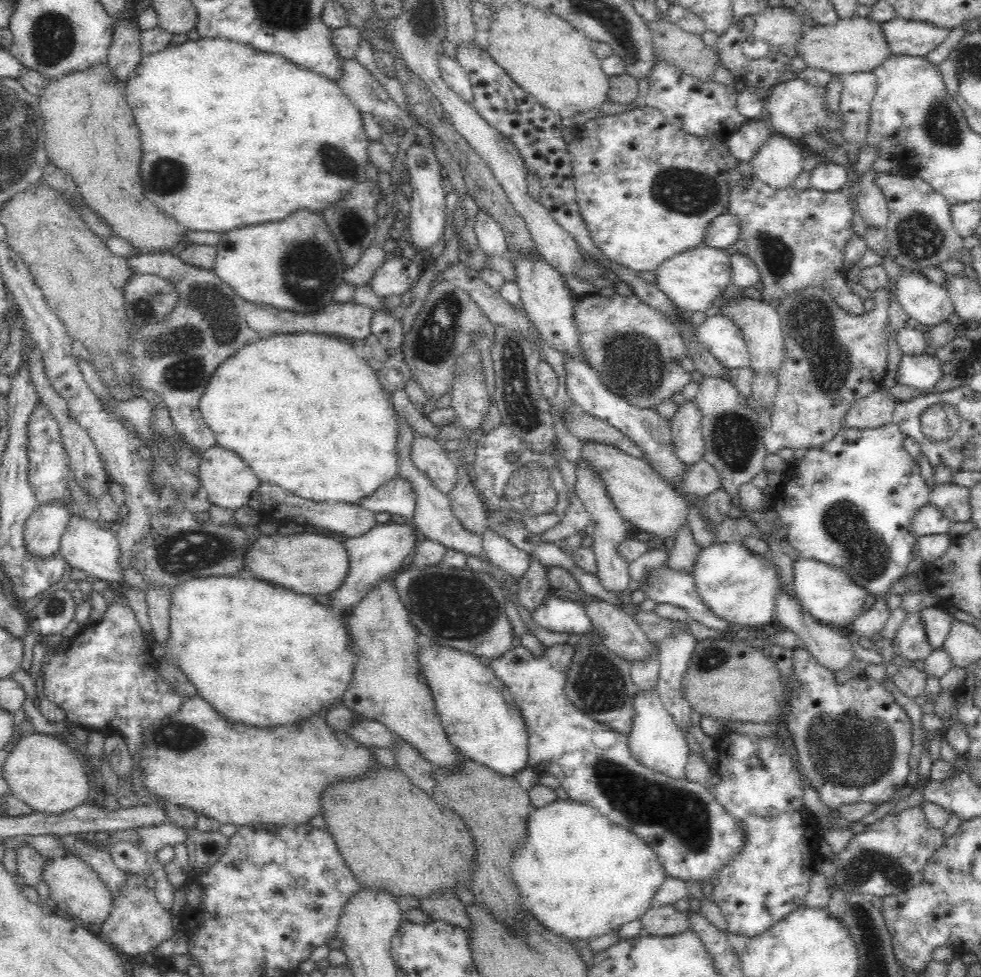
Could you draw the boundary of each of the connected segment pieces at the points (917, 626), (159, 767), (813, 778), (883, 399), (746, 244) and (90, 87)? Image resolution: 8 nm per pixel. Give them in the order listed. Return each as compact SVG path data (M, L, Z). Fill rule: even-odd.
M919 612L907 613L895 634L896 651L902 659L926 660L934 648L925 633Z
M199 695L183 700L178 714L144 729L142 741L146 746L139 762L139 768L143 770L143 785L166 802L214 818L221 825L306 825L314 816L323 816L320 800L330 785L365 775L372 766L378 766L370 749L361 746L349 734L334 731L322 716L314 716L299 725L258 728L228 721Z
M805 646L793 649L793 667L794 676L800 682L800 696L793 696L790 691L790 711L784 720L790 732L797 769L815 788L824 805L830 810L860 802L877 806L889 800L896 788L905 787L912 748L912 724L885 686L868 678L852 678L838 686L835 673L822 667Z
M883 384L876 392L854 402L846 413L843 426L852 429L878 428L893 419L896 400Z
M753 177L752 180L744 178L739 186L730 187L727 211L738 217L740 222L740 236L734 246L741 254L750 257L751 262L757 267L759 281L763 286L760 290L760 301L777 308L790 295L806 287L816 287L830 294L830 297L834 298L834 304L842 310L855 315L865 312L862 307L863 300L853 293L846 278L847 271L843 269L844 248L854 235L851 226L855 216L853 207L857 201L851 199L849 192L852 183L853 181L846 180L846 184L835 192L823 192L816 188L796 192L792 187L776 191Z
M107 64L76 71L47 83L39 98L40 112L47 134L45 151L52 163L72 177L84 207L94 210L94 213L98 214L109 227L111 234L134 245L138 255L178 254L186 245L187 239L183 236L188 230L185 230L174 218L160 211L144 196L146 191L140 182L140 160L142 160L140 132L136 128L132 109L125 99L125 90L125 84L114 77Z

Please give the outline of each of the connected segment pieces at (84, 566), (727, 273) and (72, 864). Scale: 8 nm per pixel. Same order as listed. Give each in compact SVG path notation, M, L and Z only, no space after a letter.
M72 516L62 535L59 553L66 559L69 566L85 571L88 583L95 580L103 580L106 584L107 582L120 583L123 580L122 567L119 563L120 547L114 528L103 528L99 523L86 520L83 516Z
M697 246L696 249L678 254L666 260L654 274L657 287L666 294L668 300L682 311L705 312L714 305L714 301L722 298L723 290L731 283L732 266L730 254L724 249L710 246Z
M76 855L45 860L43 881L48 883L49 896L55 900L56 909L74 916L76 921L90 930L100 928L110 916L113 909L113 895L98 873Z

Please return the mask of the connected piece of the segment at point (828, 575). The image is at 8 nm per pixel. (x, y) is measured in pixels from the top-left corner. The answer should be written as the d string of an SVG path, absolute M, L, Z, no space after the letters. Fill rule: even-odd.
M798 557L794 562L794 588L797 599L812 617L838 630L849 630L869 607L870 594L846 571L823 562Z

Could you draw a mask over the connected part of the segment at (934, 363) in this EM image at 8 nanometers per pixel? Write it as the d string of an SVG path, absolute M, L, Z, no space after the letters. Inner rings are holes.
M927 353L902 355L895 380L926 394L935 388L943 375L944 371L937 357L932 357Z

